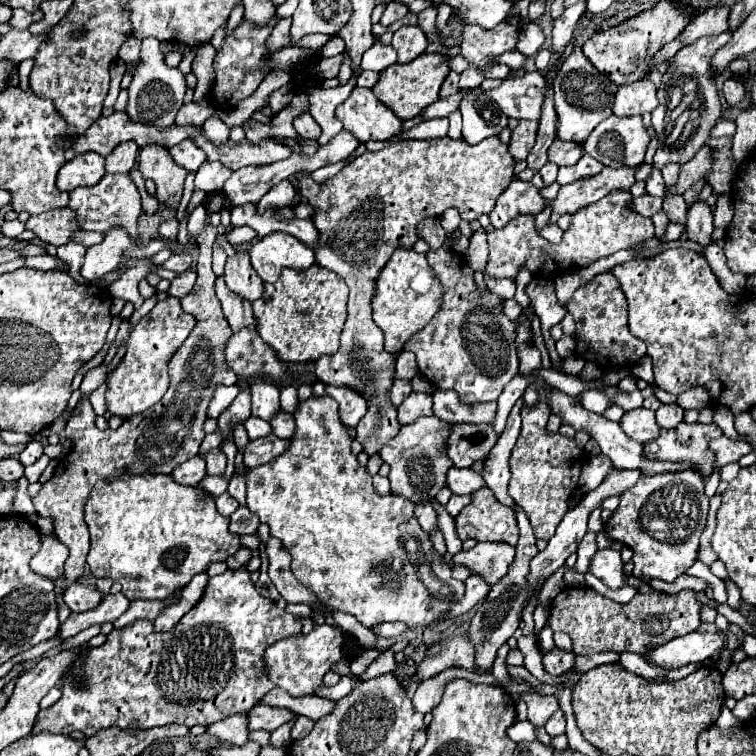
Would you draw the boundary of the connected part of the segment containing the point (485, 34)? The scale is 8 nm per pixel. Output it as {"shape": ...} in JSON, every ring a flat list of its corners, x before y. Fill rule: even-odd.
{"shape":[[500,22,494,30,482,30,480,26,464,26,464,40,460,44,460,50,462,50,462,56,472,64,472,68,462,72,462,76,460,76,460,88,480,86,480,82,484,80,482,66,490,66,492,64,490,56,514,50,514,46,518,42,518,34,520,34,520,28,514,26,514,24,508,24,508,22]]}

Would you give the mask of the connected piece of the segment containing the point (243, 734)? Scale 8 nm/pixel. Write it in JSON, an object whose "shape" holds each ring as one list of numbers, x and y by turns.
{"shape":[[238,714,238,716,232,716,232,718,220,720,218,724,210,724,208,734,218,736,226,744,244,744,244,740,248,740,246,716]]}

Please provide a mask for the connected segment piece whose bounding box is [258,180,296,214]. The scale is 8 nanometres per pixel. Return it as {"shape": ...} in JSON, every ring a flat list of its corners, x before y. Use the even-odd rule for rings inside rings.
{"shape":[[282,180,280,184,276,184,260,202,258,202,258,214,262,214,268,206,276,206,276,208,284,208,290,206,292,200,296,196,296,190,292,186,290,180]]}

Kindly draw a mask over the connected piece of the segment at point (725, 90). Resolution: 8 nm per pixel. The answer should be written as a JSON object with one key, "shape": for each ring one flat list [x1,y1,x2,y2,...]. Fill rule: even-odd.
{"shape":[[728,78,728,80,724,82,724,86,722,86,722,94,724,94,728,106,736,106,738,102,744,100,744,94,746,94,746,92,744,92,742,82,738,82,736,78]]}

